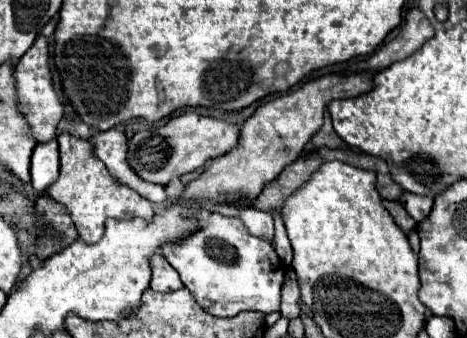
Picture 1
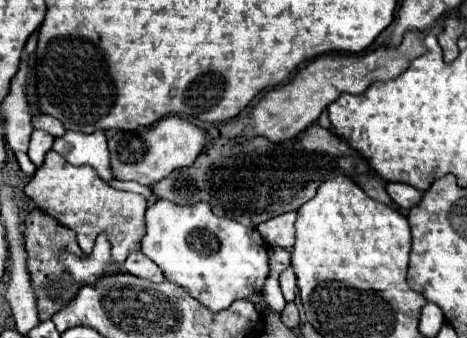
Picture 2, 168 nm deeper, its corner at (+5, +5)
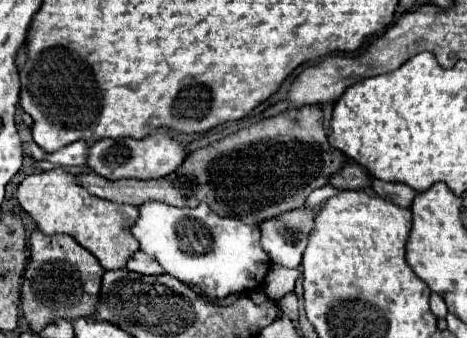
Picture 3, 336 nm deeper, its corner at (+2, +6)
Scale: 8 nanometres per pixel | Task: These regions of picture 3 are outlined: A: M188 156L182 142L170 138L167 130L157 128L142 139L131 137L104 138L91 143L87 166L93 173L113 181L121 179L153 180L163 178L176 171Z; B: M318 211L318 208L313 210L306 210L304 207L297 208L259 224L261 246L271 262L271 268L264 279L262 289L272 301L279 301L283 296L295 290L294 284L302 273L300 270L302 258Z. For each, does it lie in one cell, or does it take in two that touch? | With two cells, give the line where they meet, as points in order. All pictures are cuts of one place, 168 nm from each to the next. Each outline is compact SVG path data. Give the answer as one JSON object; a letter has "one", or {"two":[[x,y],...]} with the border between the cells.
{"A":"one","B":{"two":[[271,265],[283,265],[299,269]]}}

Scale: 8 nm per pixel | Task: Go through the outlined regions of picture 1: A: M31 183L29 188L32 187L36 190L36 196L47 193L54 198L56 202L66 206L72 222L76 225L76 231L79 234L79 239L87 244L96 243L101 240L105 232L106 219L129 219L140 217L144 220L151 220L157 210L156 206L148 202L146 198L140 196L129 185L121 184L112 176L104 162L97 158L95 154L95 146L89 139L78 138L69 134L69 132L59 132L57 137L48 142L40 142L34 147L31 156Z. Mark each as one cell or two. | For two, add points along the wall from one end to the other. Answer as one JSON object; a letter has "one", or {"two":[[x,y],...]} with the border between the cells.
{"A":{"two":[[56,138],[59,150],[59,173],[45,190],[46,192]]}}

